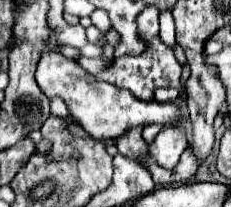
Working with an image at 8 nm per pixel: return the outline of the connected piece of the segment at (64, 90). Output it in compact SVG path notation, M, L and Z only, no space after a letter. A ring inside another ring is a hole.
M44 53L40 57L36 69L36 81L40 89L52 99L62 97L70 109L70 113L78 119L78 123L98 141L106 141L112 137L124 135L132 127L146 127L146 125L162 125L174 127L182 119L182 109L174 103L158 103L158 101L140 101L130 91L114 87L110 83L94 81L90 73L86 73L76 61L66 59L60 53Z

